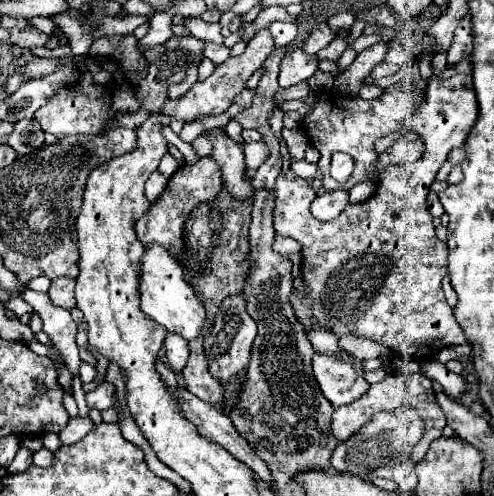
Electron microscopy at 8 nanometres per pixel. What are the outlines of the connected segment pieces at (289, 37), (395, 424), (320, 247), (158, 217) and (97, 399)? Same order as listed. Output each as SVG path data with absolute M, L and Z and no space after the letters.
M274 21L274 23L270 25L270 31L272 31L274 43L276 43L278 47L290 45L290 43L296 39L296 35L298 35L298 29L296 29L294 23L282 23L282 21Z
M400 407L392 413L378 413L372 417L370 423L366 423L356 435L352 435L352 439L338 443L338 447L332 453L332 467L336 471L346 471L346 473L354 473L358 477L368 475L370 471L390 465L390 463L398 463L398 455L400 453L410 453L414 449L414 445L422 439L422 419L418 417L416 409L410 407Z
M470 59L460 61L454 67L448 67L442 75L432 75L426 91L426 101L420 109L408 117L406 127L420 133L426 145L426 153L420 161L412 165L392 165L380 173L380 181L372 199L364 203L348 203L346 209L334 221L318 221L310 213L310 203L314 199L314 189L306 179L298 177L292 169L282 173L276 179L276 209L274 209L274 229L278 235L292 237L300 243L302 251L302 275L304 291L292 289L288 297L296 317L304 325L304 331L312 327L324 327L342 335L366 337L374 343L380 343L396 353L412 359L432 359L436 351L452 345L466 343L462 327L452 315L452 307L444 299L440 281L446 275L448 249L434 233L432 215L426 207L426 195L432 181L436 179L438 169L448 159L448 153L454 147L462 147L468 131L476 123L476 93L472 91L472 63Z
M202 157L198 163L186 163L178 168L178 171L170 177L166 191L158 197L156 203L152 203L150 211L136 223L138 239L148 245L152 241L164 245L174 257L182 249L182 233L184 233L184 221L192 213L194 207L200 203L208 203L210 199L216 199L218 191L222 187L220 179L220 167L216 167L216 161L212 157Z
M104 381L104 383L98 385L94 391L86 393L88 407L94 407L94 409L98 409L98 411L110 409L110 407L114 405L114 393L116 393L116 387Z

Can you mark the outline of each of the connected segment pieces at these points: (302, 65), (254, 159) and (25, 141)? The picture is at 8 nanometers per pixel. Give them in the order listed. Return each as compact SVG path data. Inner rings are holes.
M296 49L282 59L278 83L282 89L288 89L300 83L302 77L312 77L316 71L318 71L318 57L308 55L302 49Z
M264 141L244 145L244 159L246 159L246 167L250 171L256 171L268 157L270 157L270 149L266 147Z
M24 119L14 123L14 131L8 139L8 145L16 151L18 157L36 153L36 149L44 147L44 131L36 123L36 119Z

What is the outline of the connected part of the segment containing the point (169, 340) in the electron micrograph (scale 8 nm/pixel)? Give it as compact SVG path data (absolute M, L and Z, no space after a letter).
M166 335L164 349L166 349L166 359L168 359L170 369L182 371L188 359L188 341L182 339L180 335Z

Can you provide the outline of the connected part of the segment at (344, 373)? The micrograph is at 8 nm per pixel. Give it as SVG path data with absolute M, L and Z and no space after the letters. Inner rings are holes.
M314 355L314 375L324 397L334 405L348 405L368 391L368 383L362 377L356 361L340 357Z

